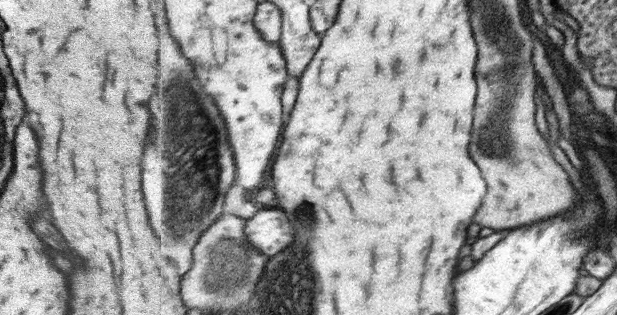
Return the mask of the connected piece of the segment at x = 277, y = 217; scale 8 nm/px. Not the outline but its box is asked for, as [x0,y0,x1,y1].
[245,208,296,257]

